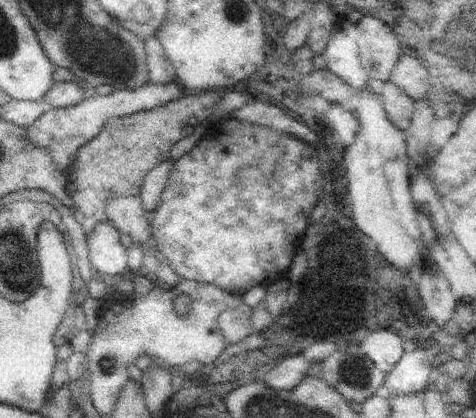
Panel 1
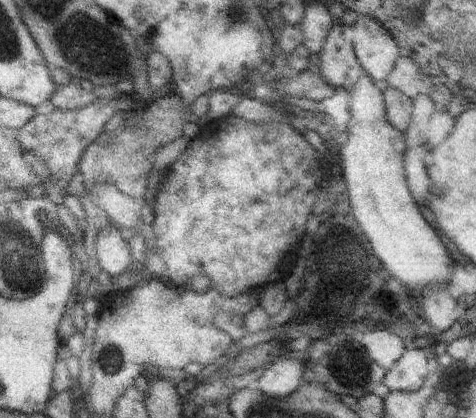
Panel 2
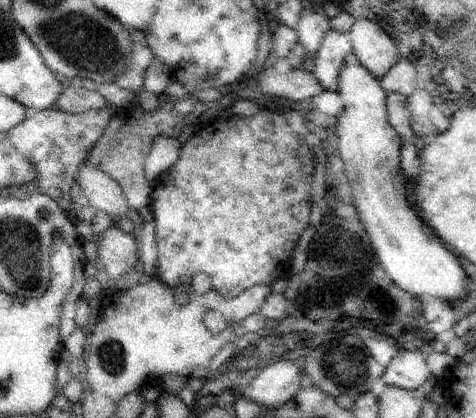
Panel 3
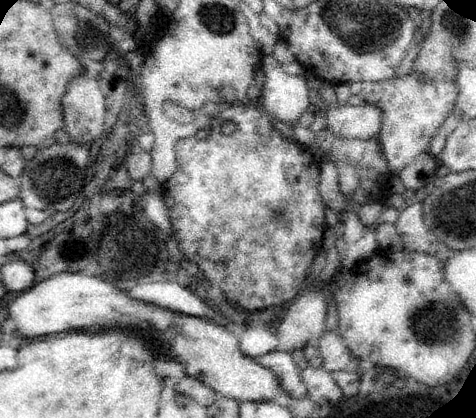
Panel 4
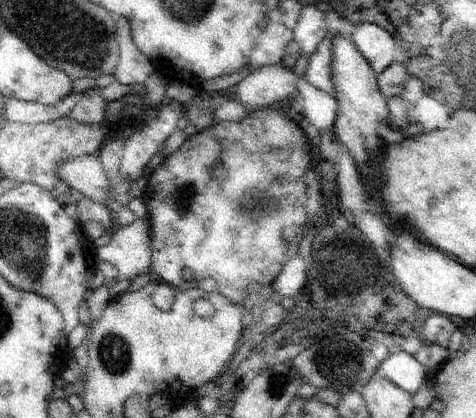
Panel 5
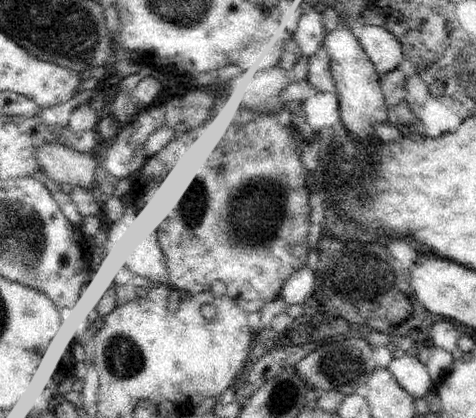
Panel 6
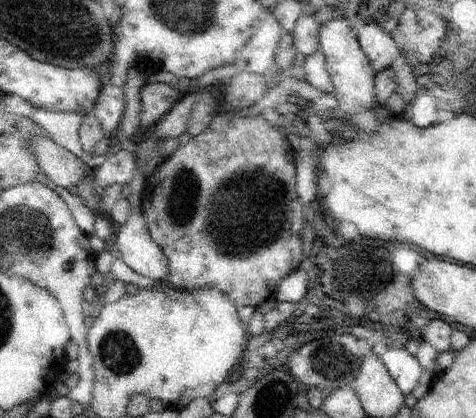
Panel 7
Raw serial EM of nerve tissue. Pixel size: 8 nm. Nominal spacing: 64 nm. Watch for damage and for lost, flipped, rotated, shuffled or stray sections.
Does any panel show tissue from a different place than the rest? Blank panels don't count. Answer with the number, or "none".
none

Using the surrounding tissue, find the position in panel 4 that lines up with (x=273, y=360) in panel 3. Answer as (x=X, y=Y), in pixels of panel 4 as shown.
(x=104, y=131)

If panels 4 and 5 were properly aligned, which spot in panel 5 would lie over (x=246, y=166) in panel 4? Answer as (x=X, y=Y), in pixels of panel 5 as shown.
(x=201, y=233)

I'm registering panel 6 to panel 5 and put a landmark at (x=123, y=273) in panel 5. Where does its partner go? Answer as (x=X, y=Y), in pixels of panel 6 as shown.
(x=130, y=277)

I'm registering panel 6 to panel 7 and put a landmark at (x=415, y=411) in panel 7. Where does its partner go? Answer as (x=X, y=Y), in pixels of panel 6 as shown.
(x=422, y=415)

